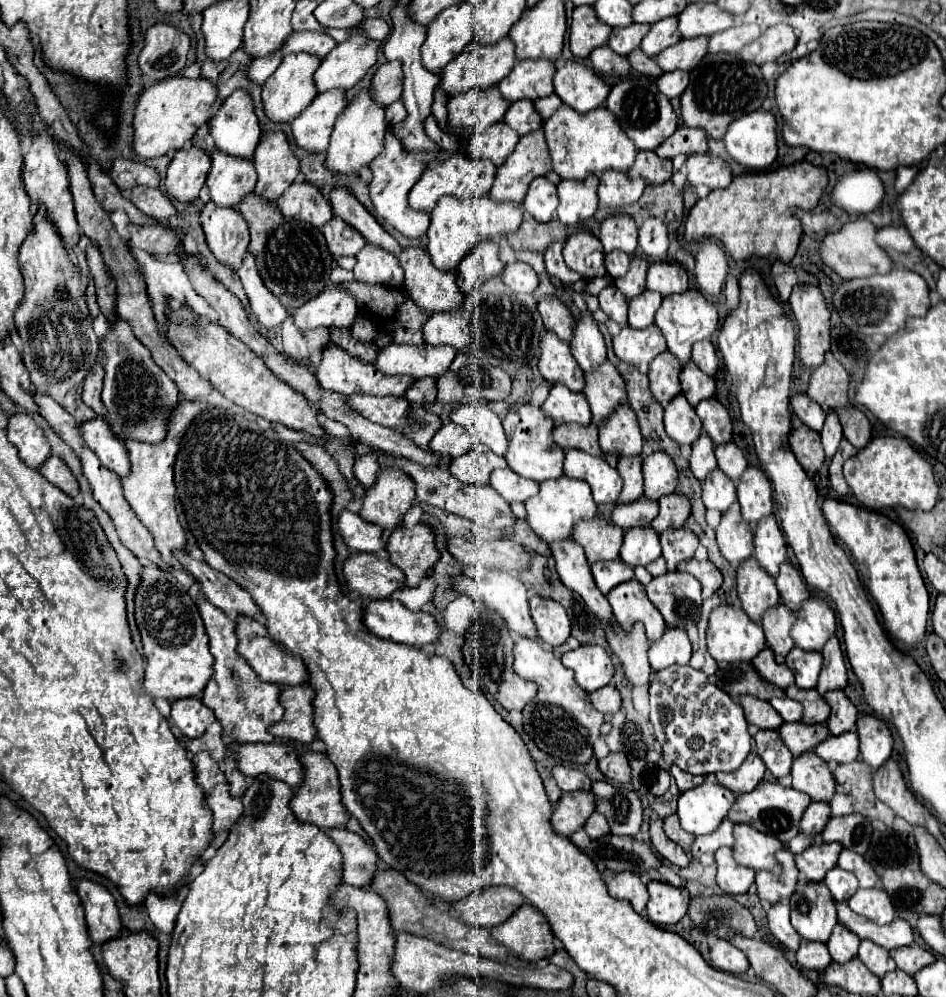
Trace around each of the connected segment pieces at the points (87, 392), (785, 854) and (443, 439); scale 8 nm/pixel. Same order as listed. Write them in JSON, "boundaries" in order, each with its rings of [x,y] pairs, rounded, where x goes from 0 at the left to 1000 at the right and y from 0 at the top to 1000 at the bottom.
{"boundaries":[[[[108,356],[101,361],[101,366],[97,368],[97,372],[91,376],[89,380],[89,390],[87,390],[87,402],[99,410],[104,416],[110,416],[110,408],[106,402],[106,392],[108,392],[108,380],[110,380],[111,372],[108,372]]],[[[831,852],[827,854],[827,858],[822,858],[822,864],[831,870],[831,878],[827,878],[827,882],[818,882],[818,878],[814,878],[812,874],[799,876],[801,900],[808,908],[818,908],[825,902],[835,902],[837,896],[841,894],[844,872],[839,868],[839,858]]],[[[469,424],[461,436],[455,442],[455,448],[463,454],[471,454],[478,458],[490,456],[493,452],[497,452],[499,444],[497,444],[497,436],[490,432],[490,428],[484,428],[482,424]]]]}

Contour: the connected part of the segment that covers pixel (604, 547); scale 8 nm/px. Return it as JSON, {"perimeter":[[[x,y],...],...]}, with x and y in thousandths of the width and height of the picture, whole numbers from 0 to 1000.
{"perimeter":[[[634,519],[624,525],[607,527],[605,541],[617,549],[622,565],[651,561],[658,549],[658,533]]]}

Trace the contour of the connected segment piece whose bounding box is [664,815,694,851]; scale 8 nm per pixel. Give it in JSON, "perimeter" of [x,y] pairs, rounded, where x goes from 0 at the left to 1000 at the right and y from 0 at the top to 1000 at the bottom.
{"perimeter":[[[706,817],[706,819],[702,819],[702,836],[704,836],[712,846],[721,848],[723,854],[729,854],[729,848],[732,848],[732,844],[734,844],[734,840],[719,829],[717,817]]]}

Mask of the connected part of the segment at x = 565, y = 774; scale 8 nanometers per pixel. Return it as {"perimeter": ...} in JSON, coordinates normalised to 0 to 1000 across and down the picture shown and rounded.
{"perimeter":[[[590,767],[590,769],[584,771],[584,777],[590,783],[590,789],[594,793],[611,793],[611,791],[624,793],[624,789],[626,789],[626,783],[613,771]]]}

